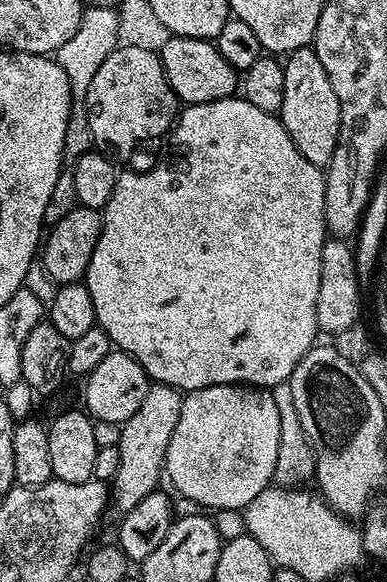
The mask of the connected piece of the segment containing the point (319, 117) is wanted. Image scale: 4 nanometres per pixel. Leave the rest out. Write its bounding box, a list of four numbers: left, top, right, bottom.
[280,47,340,169]

